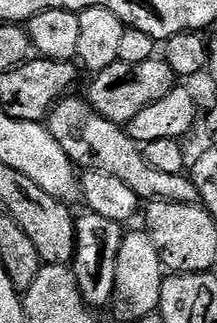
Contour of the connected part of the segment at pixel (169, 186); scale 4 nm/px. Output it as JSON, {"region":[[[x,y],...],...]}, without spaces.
{"region":[[[69,96],[60,99],[46,119],[50,136],[54,136],[54,140],[58,140],[62,152],[66,152],[66,156],[72,161],[73,166],[84,172],[105,173],[122,180],[122,184],[133,189],[145,203],[197,204],[200,202],[198,188],[192,183],[191,177],[187,173],[158,172],[158,168],[154,168],[144,158],[141,143],[135,142],[121,123],[103,118],[93,108],[87,97],[76,97]]]}

